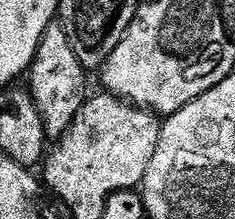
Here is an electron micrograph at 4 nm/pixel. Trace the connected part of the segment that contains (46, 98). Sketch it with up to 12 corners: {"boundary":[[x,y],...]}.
{"boundary":[[60,19],[35,50],[27,91],[50,141],[85,105],[87,70]]}

